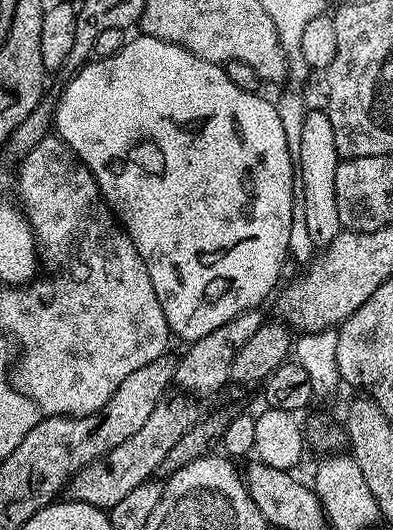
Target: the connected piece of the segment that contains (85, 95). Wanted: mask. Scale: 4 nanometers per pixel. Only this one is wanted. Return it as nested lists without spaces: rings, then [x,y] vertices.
[[[136,35],[133,41],[132,38],[125,40],[124,46],[114,55],[89,60],[61,89],[64,90],[60,93],[60,102],[57,100],[54,105],[55,132],[92,172],[117,222],[134,243],[138,255],[142,255],[146,271],[150,275],[150,283],[154,283],[154,295],[158,295],[158,303],[162,303],[169,330],[175,336],[177,333],[184,343],[191,343],[202,339],[202,335],[210,335],[210,331],[218,331],[222,323],[230,323],[230,319],[234,319],[239,313],[263,306],[268,292],[277,288],[276,280],[284,269],[284,261],[289,260],[288,244],[292,222],[294,162],[290,159],[290,147],[286,143],[282,119],[278,119],[275,104],[271,100],[267,101],[260,93],[234,87],[223,64],[202,59],[181,45],[172,45],[157,37],[143,35]]]

